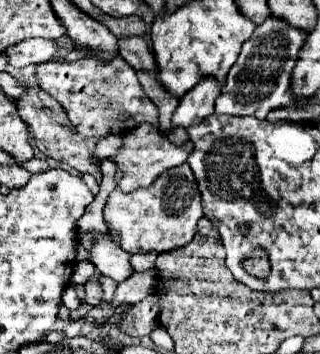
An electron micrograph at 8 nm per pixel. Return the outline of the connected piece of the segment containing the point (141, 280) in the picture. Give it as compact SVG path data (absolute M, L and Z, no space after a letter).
M154 269L144 271L144 273L132 273L126 281L118 283L116 293L110 307L119 307L123 304L134 305L144 298L148 297L156 287L156 273Z

